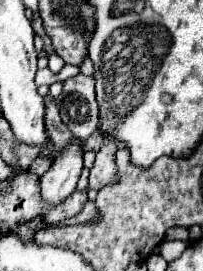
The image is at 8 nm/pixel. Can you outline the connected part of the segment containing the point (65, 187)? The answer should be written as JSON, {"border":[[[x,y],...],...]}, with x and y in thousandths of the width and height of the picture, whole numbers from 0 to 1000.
{"border":[[[335,546],[286,568],[286,590],[197,657],[197,723],[227,753],[315,745],[365,701],[404,635],[404,546]]]}

